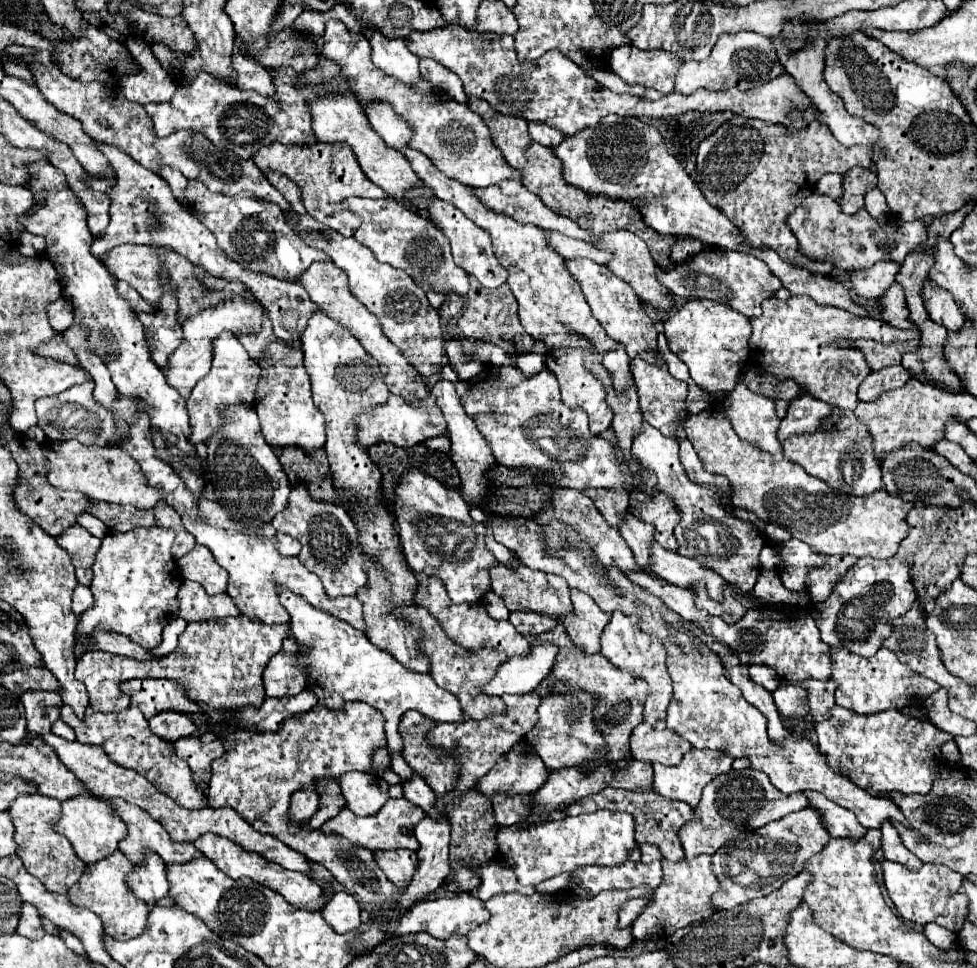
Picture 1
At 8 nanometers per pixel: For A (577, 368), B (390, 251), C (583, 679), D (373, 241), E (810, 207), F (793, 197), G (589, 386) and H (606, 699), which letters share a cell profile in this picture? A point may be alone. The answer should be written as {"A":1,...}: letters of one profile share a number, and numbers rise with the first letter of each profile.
{"A":1,"B":2,"C":3,"D":2,"E":4,"F":5,"G":1,"H":3}

